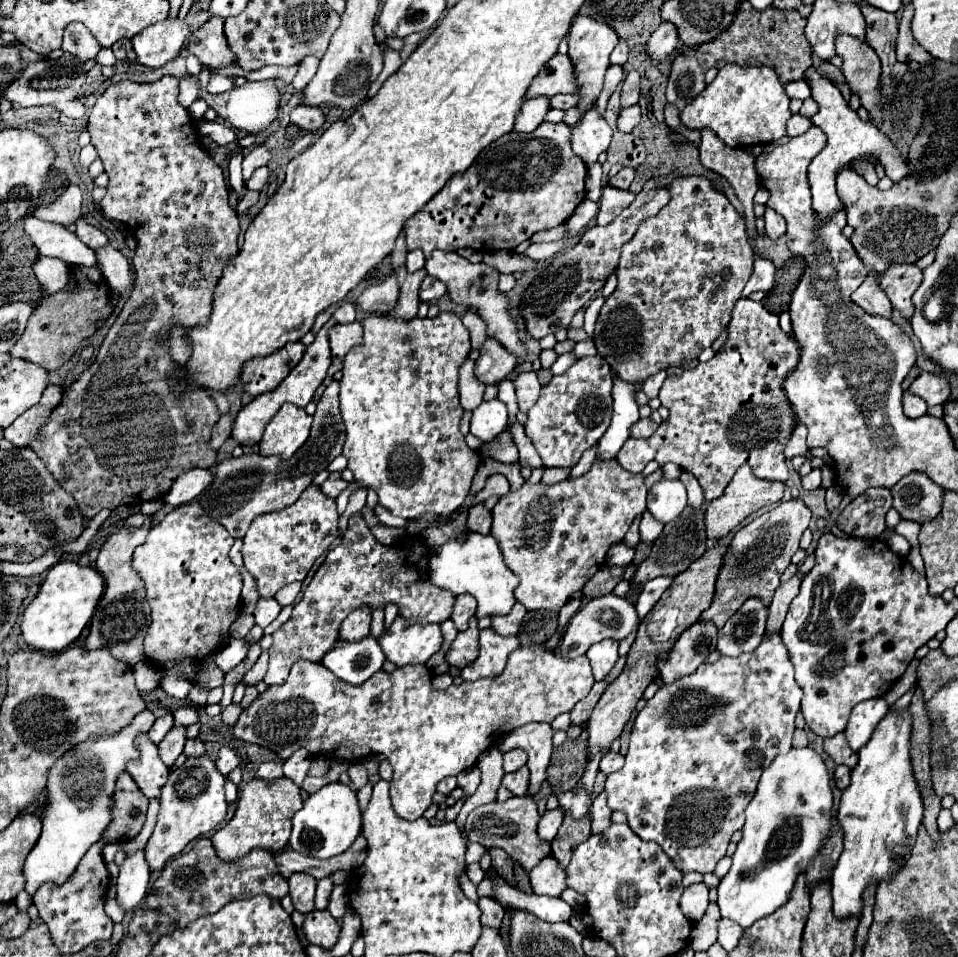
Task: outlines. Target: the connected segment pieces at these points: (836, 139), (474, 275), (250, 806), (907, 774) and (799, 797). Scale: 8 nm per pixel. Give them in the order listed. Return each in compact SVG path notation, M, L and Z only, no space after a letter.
M814 69L806 71L806 77L810 81L810 89L812 89L812 97L814 101L820 105L818 113L812 117L812 123L818 125L824 133L826 133L826 147L812 159L810 167L808 167L808 181L810 181L810 189L812 189L812 207L820 217L828 217L832 215L832 211L840 209L840 199L836 195L836 175L840 169L848 167L848 163L860 155L870 155L876 161L882 163L882 167L886 169L886 175L898 183L900 179L904 179L908 175L908 165L906 159L900 155L898 147L882 133L882 129L878 129L874 123L862 123L860 117L856 115L856 111L850 109L850 105L844 101L842 93L838 91L838 87L834 87L828 79L820 77Z
M434 251L428 259L426 259L426 271L428 275L440 279L446 287L448 287L448 295L454 303L458 305L466 305L476 309L476 313L480 315L480 319L486 323L486 331L488 337L500 341L504 347L508 347L508 351L518 359L518 365L524 363L526 359L526 343L520 337L520 331L516 327L516 321L510 315L510 299L506 297L506 293L502 293L498 289L498 271L486 263L470 263L468 259L460 257L458 253L444 253L444 251Z
M258 777L250 779L240 791L238 809L236 809L234 817L212 835L212 845L218 853L218 857L224 861L236 861L254 847L272 849L274 853L284 849L284 845L288 843L288 837L290 837L292 815L300 807L302 807L300 789L288 777L280 777L270 783L266 783Z
M908 711L900 713L888 713L874 729L870 741L858 751L858 765L852 769L852 781L850 785L842 791L840 807L838 807L838 823L844 831L844 849L842 855L832 871L830 877L830 891L832 891L832 901L834 901L834 917L836 919L848 919L848 917L860 917L862 907L864 907L864 891L872 883L882 883L890 881L892 877L898 875L898 871L906 865L912 853L912 845L916 843L916 833L918 827L922 825L922 801L918 793L918 785L912 773L912 763L910 763L910 737L912 729L912 719Z
M790 749L786 755L778 755L768 769L764 769L758 789L752 801L746 807L746 823L742 827L742 839L732 855L732 867L722 877L718 885L718 901L720 913L726 919L740 923L742 927L750 927L754 921L774 913L782 907L800 873L818 857L820 847L830 837L832 829L832 789L830 789L830 775L822 761L822 757L810 749Z

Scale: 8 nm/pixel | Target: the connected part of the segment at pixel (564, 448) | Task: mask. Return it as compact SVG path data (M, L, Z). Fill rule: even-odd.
M594 355L594 357L578 359L566 373L554 375L552 381L546 387L542 387L540 399L528 411L528 421L526 421L524 429L526 429L526 435L530 437L530 441L534 443L536 451L540 453L542 463L546 467L574 467L578 463L580 455L602 437L602 431L608 429L611 421L613 383L614 377L608 363L602 357Z

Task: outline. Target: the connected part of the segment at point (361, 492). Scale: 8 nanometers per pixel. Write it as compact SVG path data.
M356 487L356 489L352 491L350 501L348 501L348 507L346 507L346 511L340 515L340 533L346 531L348 519L350 519L354 513L358 513L358 511L364 509L364 505L366 505L366 495L368 495L368 491L366 491L364 487Z

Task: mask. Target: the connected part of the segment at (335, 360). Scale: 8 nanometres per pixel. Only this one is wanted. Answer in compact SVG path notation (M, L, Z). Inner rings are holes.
M348 323L348 325L334 325L330 329L330 349L332 349L332 365L328 369L328 375L334 377L334 373L342 371L342 359L344 355L362 341L362 325L360 323Z

